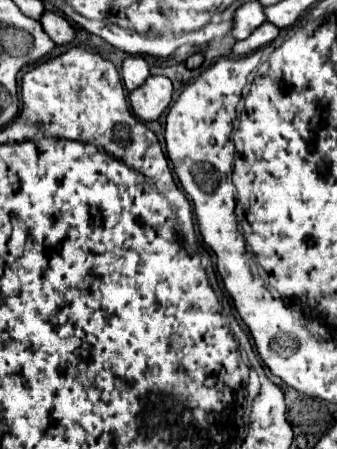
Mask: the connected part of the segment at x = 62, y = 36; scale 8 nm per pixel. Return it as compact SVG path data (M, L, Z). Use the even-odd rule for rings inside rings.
M50 10L44 12L44 16L40 18L40 24L44 28L44 32L58 44L58 46L64 46L64 44L70 44L76 36L74 28L70 26L70 22L60 16L60 14L54 14Z

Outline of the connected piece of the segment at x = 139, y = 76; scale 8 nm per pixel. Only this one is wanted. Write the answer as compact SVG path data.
M128 56L122 64L122 80L128 92L132 92L136 86L142 86L144 80L150 76L148 62L142 56Z

